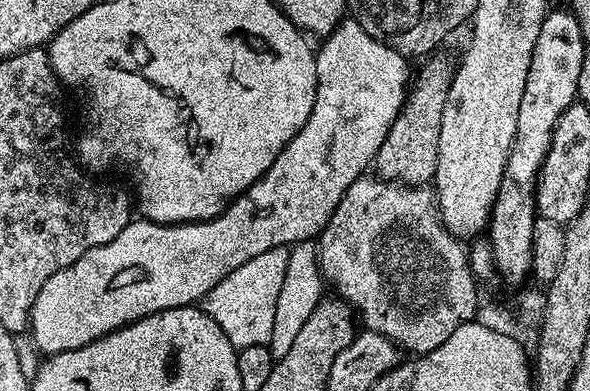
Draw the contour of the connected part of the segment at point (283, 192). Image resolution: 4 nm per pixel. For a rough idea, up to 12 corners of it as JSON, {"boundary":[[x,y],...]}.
{"boundary":[[344,19],[309,122],[211,220],[142,218],[57,270],[43,354],[198,305],[314,241],[372,167],[408,57]]}

